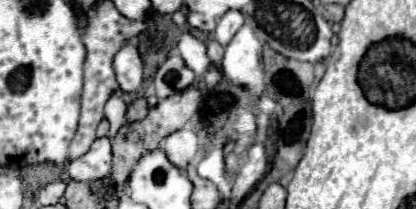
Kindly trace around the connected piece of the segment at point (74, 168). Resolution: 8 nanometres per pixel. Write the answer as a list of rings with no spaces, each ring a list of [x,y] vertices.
[[[98,138],[98,140],[94,140],[94,144],[90,146],[90,150],[84,156],[80,156],[76,160],[70,160],[66,170],[68,170],[70,180],[92,182],[92,180],[106,178],[112,170],[110,166],[112,166],[110,140]]]

